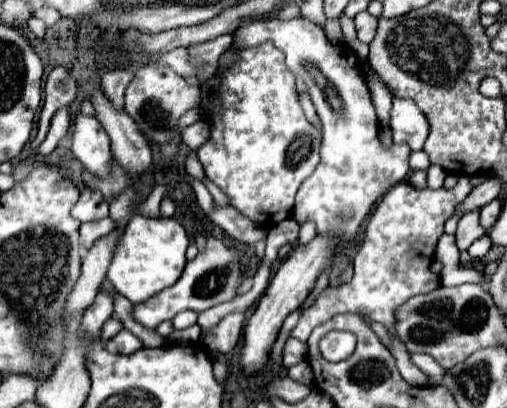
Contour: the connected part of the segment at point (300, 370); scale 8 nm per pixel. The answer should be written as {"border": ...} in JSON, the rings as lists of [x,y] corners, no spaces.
{"border":[[[306,360],[290,366],[288,372],[286,372],[286,376],[292,378],[292,380],[296,380],[296,382],[300,382],[300,384],[304,384],[304,386],[310,386],[312,388],[314,378],[312,378],[312,370],[310,370],[310,366],[308,366]]]}

